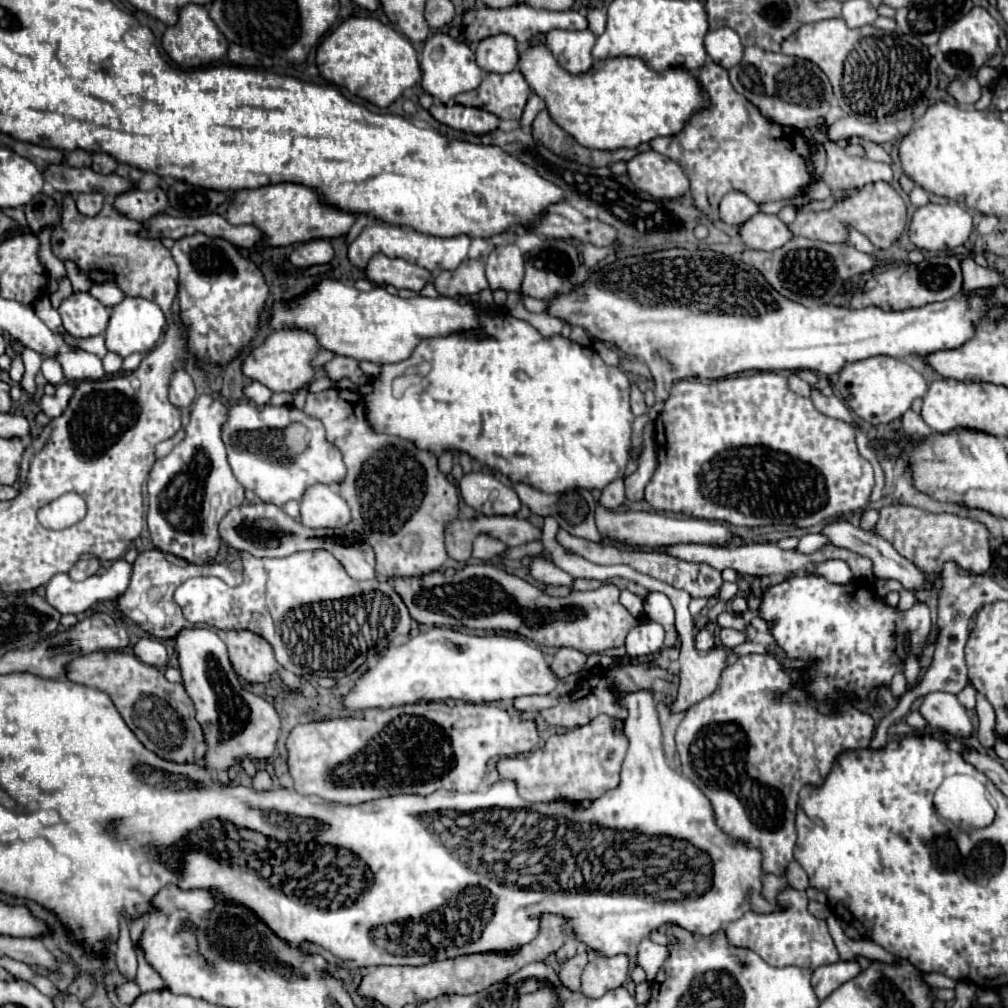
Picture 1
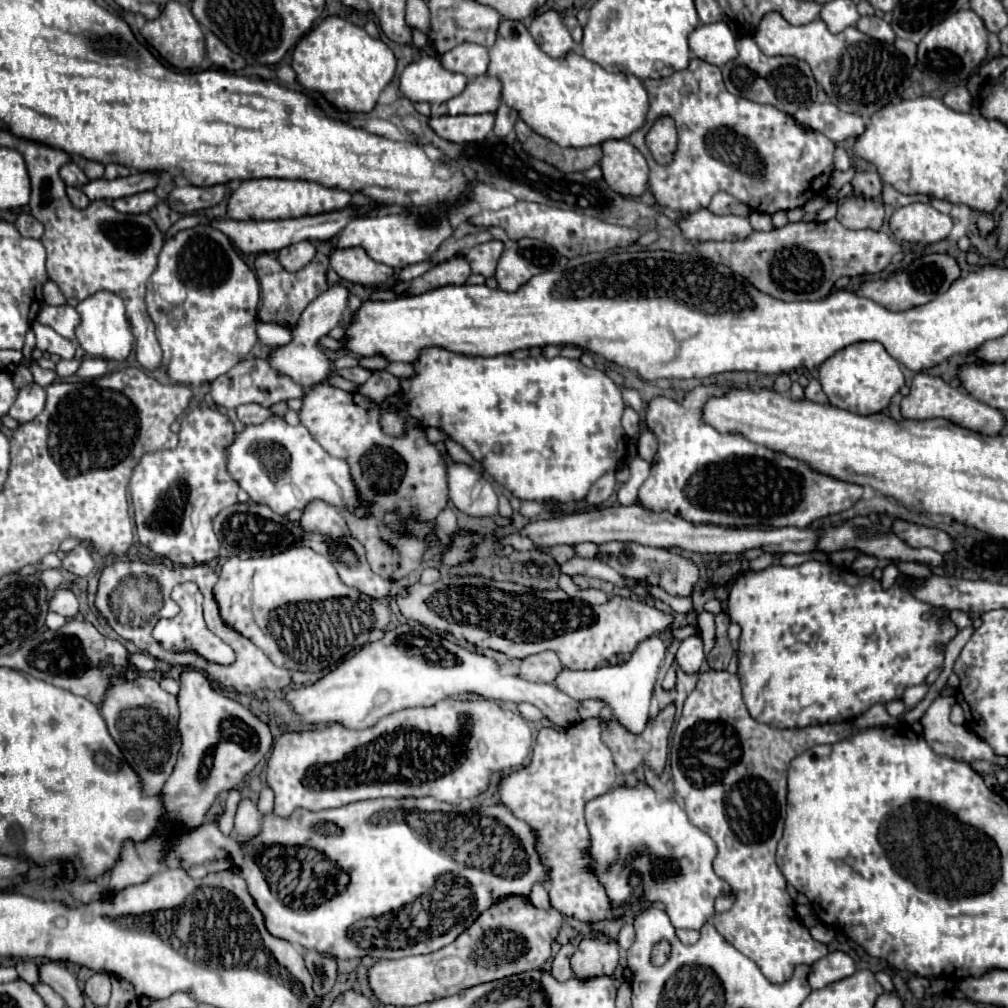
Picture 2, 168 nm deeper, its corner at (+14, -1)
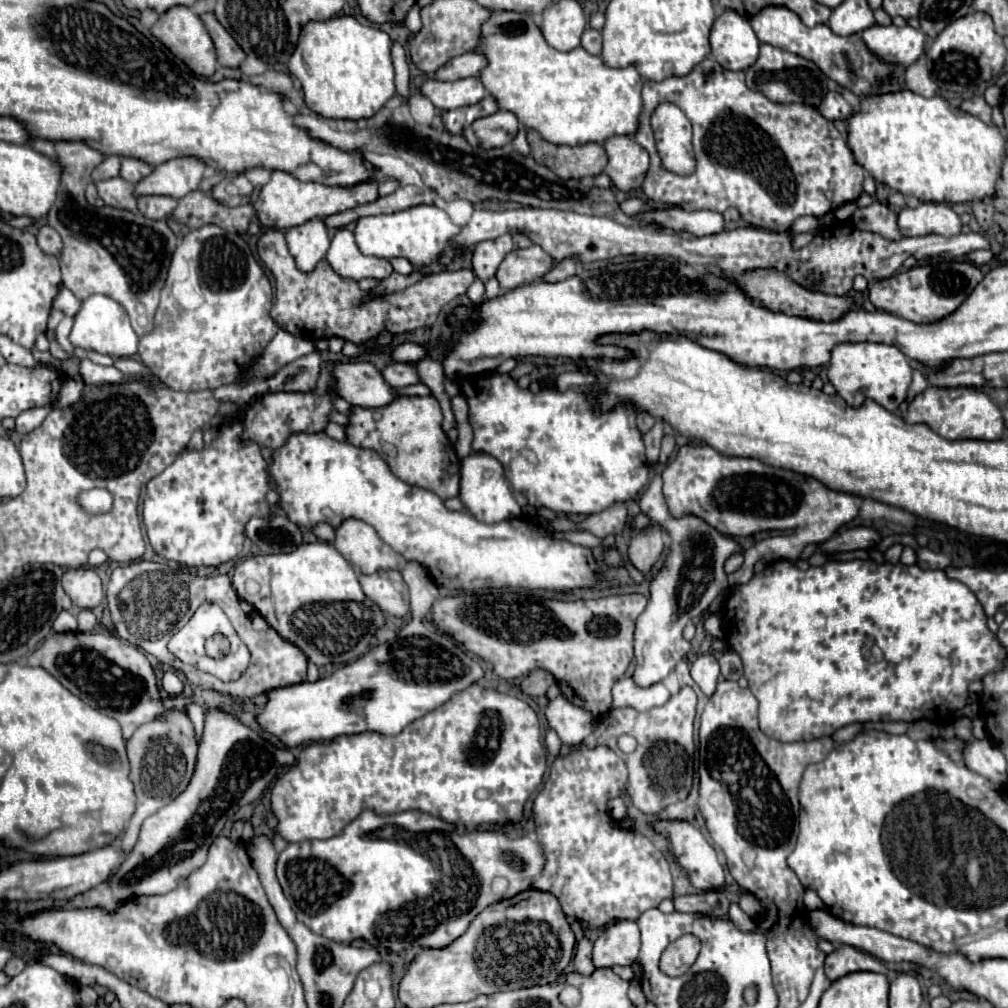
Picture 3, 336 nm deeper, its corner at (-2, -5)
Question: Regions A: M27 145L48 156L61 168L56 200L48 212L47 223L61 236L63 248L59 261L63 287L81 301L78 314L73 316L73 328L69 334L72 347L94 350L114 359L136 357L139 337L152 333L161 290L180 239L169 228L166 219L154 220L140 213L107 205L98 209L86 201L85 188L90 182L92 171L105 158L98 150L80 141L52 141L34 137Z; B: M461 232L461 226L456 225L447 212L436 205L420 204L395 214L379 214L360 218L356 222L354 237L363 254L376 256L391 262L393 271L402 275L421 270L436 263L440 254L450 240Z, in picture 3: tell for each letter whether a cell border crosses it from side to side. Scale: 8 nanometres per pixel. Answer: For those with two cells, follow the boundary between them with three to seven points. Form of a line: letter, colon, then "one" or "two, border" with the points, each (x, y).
A: two, border (81, 301), (93, 293), (103, 293), (115, 299), (125, 310), (131, 328), (139, 336)
B: two, border (389, 260), (393, 257), (404, 257), (415, 270)

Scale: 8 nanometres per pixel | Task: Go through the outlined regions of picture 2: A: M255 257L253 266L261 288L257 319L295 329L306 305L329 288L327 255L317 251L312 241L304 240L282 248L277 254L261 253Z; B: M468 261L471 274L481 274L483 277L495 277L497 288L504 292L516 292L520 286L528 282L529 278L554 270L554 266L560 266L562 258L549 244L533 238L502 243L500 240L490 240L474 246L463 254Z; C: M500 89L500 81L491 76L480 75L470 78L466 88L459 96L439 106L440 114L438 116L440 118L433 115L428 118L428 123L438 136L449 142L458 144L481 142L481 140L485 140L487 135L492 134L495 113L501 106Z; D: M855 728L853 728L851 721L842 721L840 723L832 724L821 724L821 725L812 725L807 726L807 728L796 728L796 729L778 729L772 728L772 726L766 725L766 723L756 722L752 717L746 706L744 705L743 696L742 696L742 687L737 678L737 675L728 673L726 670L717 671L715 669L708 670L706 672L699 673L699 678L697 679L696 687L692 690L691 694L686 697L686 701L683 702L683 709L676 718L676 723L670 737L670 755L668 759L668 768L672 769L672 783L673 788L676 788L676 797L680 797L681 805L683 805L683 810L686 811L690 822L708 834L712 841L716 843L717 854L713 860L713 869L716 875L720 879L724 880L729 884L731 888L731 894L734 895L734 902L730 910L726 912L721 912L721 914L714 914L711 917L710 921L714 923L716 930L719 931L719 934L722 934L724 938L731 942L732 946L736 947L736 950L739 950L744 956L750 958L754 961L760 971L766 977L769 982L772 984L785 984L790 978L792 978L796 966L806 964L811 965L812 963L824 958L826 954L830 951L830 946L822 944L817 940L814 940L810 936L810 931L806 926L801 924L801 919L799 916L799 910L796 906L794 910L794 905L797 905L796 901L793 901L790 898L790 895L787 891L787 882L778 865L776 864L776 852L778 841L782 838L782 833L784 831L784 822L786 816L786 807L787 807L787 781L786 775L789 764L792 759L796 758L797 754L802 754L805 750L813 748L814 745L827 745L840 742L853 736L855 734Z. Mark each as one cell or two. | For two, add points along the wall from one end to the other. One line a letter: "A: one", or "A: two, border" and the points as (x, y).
A: two, border (317, 251), (306, 265), (292, 272), (285, 269), (279, 263), (276, 259), (276, 254)
B: two, border (506, 244), (497, 259), (494, 270), (495, 276)
C: two, border (494, 113), (486, 111), (484, 113), (458, 115), (440, 114)
D: one

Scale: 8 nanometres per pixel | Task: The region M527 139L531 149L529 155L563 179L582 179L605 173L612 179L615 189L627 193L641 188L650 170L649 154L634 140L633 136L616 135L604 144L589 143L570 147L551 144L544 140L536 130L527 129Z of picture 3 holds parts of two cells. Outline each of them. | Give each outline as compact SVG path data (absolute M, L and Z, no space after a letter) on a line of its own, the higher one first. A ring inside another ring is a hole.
M527 129L529 155L563 179L582 179L604 173L607 166L603 144L589 143L570 147L547 142L536 130Z
M616 135L608 139L606 149L607 174L615 189L624 193L641 188L650 170L650 158L646 149L638 144L633 136Z

